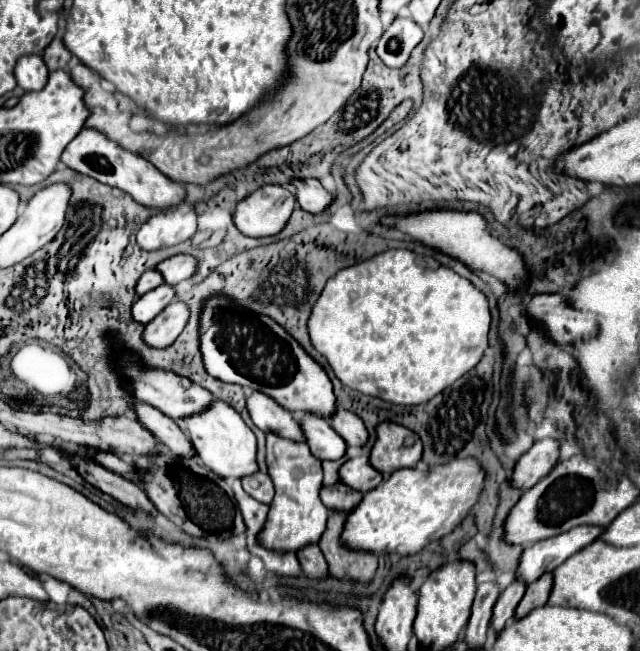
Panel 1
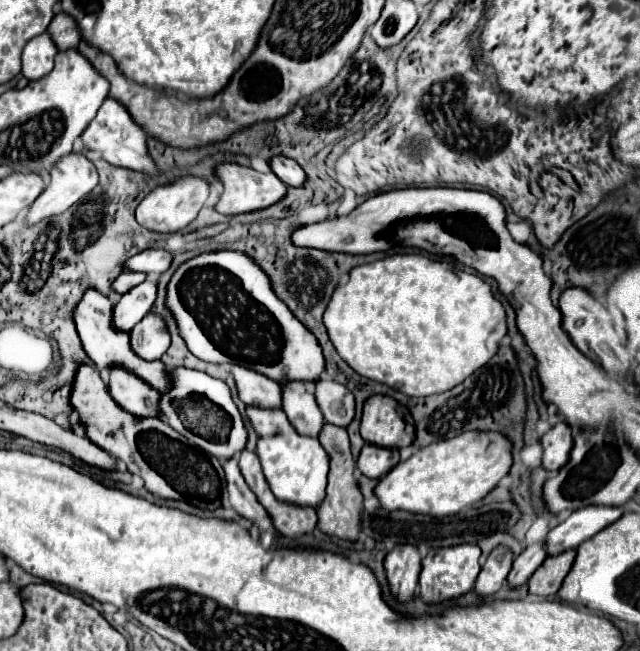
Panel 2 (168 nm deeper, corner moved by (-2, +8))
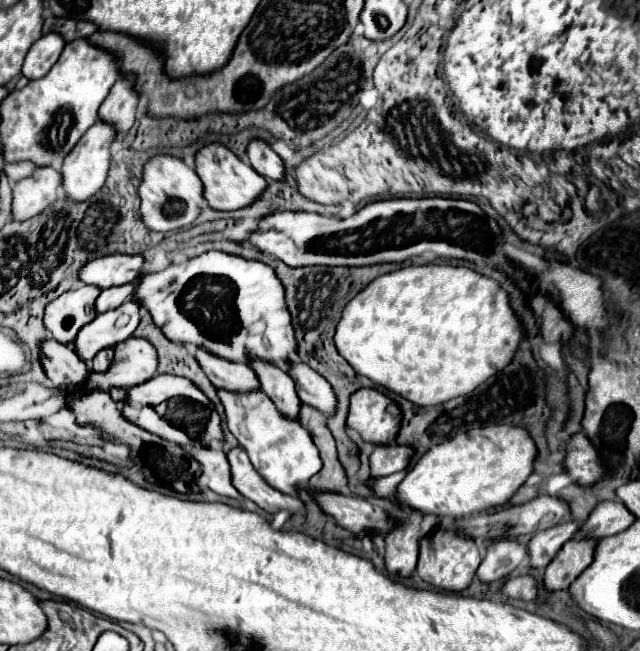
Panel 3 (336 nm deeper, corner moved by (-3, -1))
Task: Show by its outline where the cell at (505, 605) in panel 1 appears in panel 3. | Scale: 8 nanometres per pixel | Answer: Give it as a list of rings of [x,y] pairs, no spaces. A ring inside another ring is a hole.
[[[565,521],[551,529],[537,533],[529,543],[531,567],[545,567],[557,555],[557,551],[581,529],[579,521]]]

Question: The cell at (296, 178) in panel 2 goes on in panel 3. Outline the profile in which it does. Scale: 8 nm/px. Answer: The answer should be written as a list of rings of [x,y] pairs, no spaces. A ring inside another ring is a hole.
[[[251,139],[247,145],[247,157],[259,175],[275,181],[283,179],[283,161],[265,141]]]

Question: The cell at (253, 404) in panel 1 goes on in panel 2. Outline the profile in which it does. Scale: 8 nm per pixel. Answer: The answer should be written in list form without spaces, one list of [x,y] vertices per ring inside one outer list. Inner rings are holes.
[[[234,366],[232,372],[238,396],[244,404],[254,404],[258,408],[282,408],[282,388],[278,382],[240,366]]]

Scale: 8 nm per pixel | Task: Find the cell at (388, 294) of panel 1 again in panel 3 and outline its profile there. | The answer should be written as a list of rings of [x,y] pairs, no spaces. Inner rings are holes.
[[[409,265],[409,267],[403,267],[399,271],[393,271],[393,273],[387,273],[387,275],[377,277],[355,299],[351,299],[351,303],[343,311],[343,317],[341,317],[339,325],[337,325],[335,345],[337,345],[339,353],[349,361],[349,365],[359,375],[365,375],[373,383],[383,385],[385,389],[389,389],[389,391],[405,397],[407,401],[425,407],[425,405],[441,405],[443,401],[455,399],[459,395],[467,395],[475,387],[479,387],[479,383],[487,381],[491,375],[495,375],[501,369],[505,369],[511,363],[515,351],[519,349],[519,343],[523,341],[523,337],[525,337],[525,327],[517,319],[515,311],[511,309],[507,291],[503,291],[493,279],[489,279],[489,277],[485,277],[485,275],[469,269],[469,267],[455,267],[455,265]]]

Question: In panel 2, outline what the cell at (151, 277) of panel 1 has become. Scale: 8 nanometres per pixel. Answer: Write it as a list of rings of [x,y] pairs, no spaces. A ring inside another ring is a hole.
[[[122,272],[112,286],[114,286],[116,294],[126,294],[128,290],[132,290],[134,286],[138,286],[144,280],[146,280],[144,272]]]

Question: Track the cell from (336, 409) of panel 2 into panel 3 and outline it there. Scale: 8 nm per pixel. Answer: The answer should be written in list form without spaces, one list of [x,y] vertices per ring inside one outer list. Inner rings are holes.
[[[291,359],[291,365],[287,365],[287,373],[293,377],[297,395],[301,397],[303,403],[307,403],[327,415],[335,413],[335,405],[337,405],[335,393],[333,393],[331,385],[327,385],[327,381],[323,381],[323,377],[317,371],[313,371],[303,361]]]

